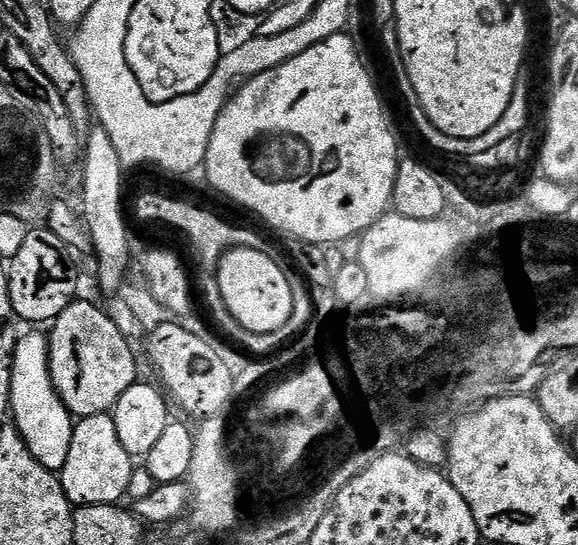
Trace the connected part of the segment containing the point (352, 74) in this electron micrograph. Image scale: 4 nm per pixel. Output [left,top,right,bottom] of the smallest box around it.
[202,34,402,245]

